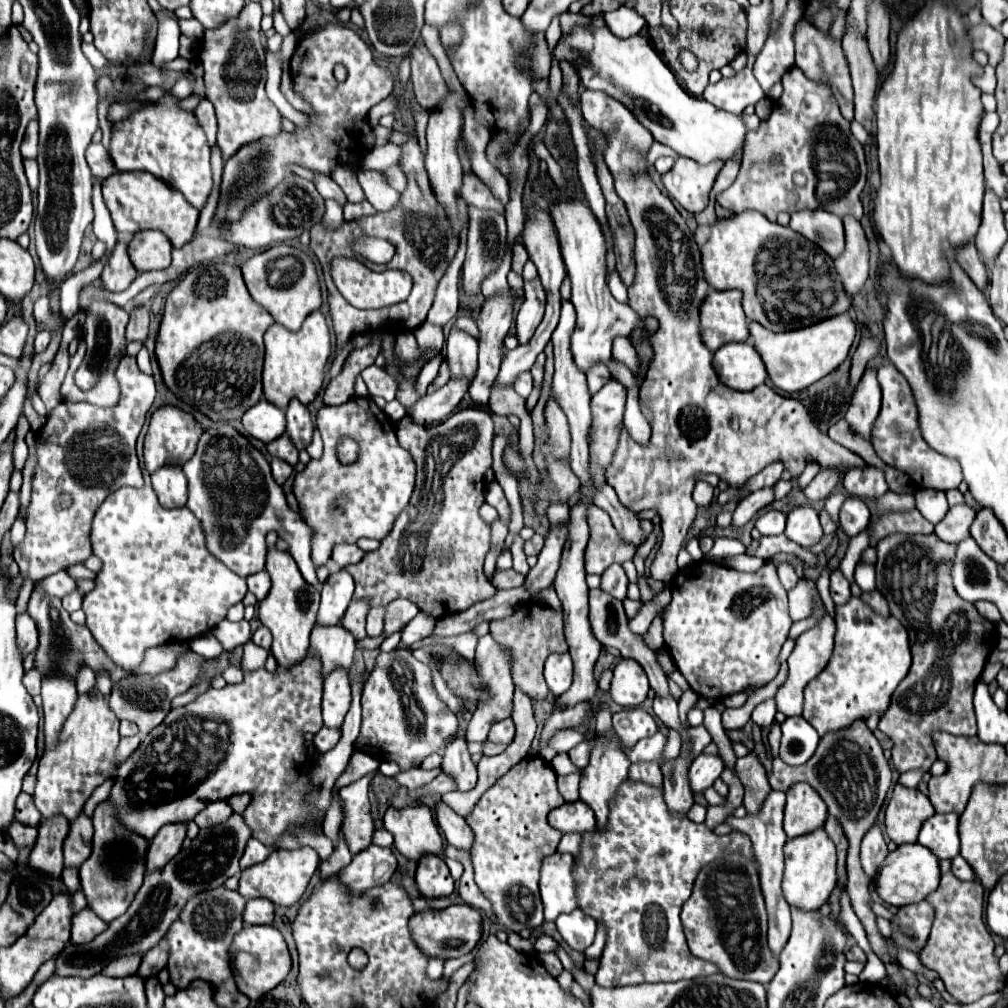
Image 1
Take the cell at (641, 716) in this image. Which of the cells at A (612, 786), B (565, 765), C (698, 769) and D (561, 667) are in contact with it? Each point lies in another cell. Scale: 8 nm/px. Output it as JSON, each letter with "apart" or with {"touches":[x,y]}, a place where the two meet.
{"A":{"touches":[615,735]},"B":"apart","C":"apart","D":"apart"}

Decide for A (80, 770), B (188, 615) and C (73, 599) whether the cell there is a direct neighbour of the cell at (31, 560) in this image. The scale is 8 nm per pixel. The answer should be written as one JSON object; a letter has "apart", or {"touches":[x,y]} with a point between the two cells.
{"A":"apart","B":{"touches":[100,505]},"C":"apart"}

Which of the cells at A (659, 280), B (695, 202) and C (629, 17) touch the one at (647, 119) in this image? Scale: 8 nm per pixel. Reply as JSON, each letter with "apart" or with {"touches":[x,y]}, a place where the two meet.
{"A":{"touches":[623,105]},"B":{"touches":[699,162]},"C":{"touches":[616,34]}}

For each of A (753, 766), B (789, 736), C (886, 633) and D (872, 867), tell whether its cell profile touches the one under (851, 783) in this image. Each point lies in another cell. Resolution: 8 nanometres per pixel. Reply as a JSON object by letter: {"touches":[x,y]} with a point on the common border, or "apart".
{"A":{"touches":[769,782]},"B":{"touches":[788,763]},"C":{"touches":[843,728]},"D":{"touches":[859,857]}}

